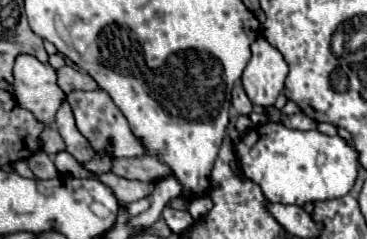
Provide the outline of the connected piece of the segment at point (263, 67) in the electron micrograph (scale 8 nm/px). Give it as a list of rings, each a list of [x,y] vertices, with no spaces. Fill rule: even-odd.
[[[258,37],[252,43],[252,57],[242,73],[242,83],[250,101],[260,107],[274,105],[276,97],[284,89],[286,75],[288,63],[284,55],[264,37]]]

